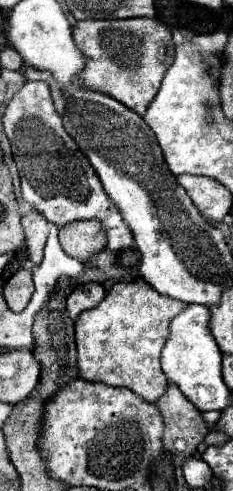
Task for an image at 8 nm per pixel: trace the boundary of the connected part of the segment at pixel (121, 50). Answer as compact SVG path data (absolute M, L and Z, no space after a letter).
M134 17L114 21L78 21L72 29L76 45L88 55L88 67L80 73L80 83L120 99L126 107L144 115L152 99L156 97L160 83L168 71L168 63L174 63L174 41L170 29L158 19Z

